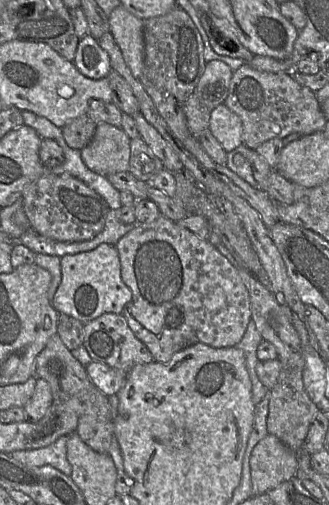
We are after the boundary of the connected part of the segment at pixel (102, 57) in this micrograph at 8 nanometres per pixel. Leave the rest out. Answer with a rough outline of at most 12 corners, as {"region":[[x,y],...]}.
{"region":[[90,34],[79,39],[72,62],[83,76],[106,78],[108,54]]}

